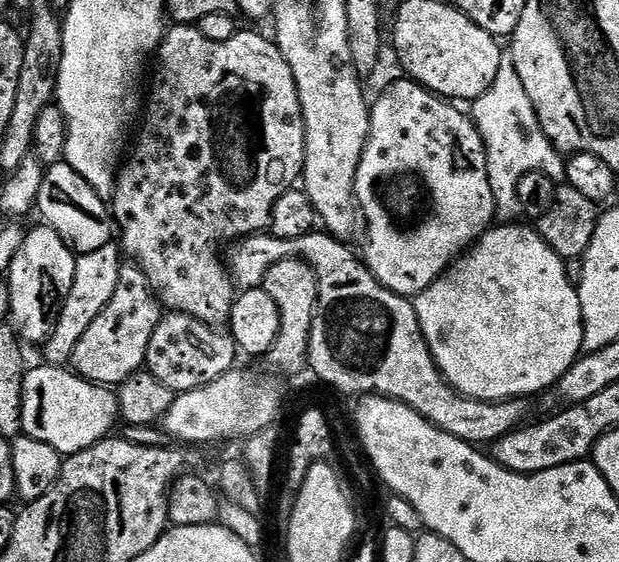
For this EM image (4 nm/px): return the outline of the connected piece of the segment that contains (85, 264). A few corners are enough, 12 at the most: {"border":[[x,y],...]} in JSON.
{"border":[[108,243],[75,263],[75,282],[42,360],[66,366],[119,286]]}

